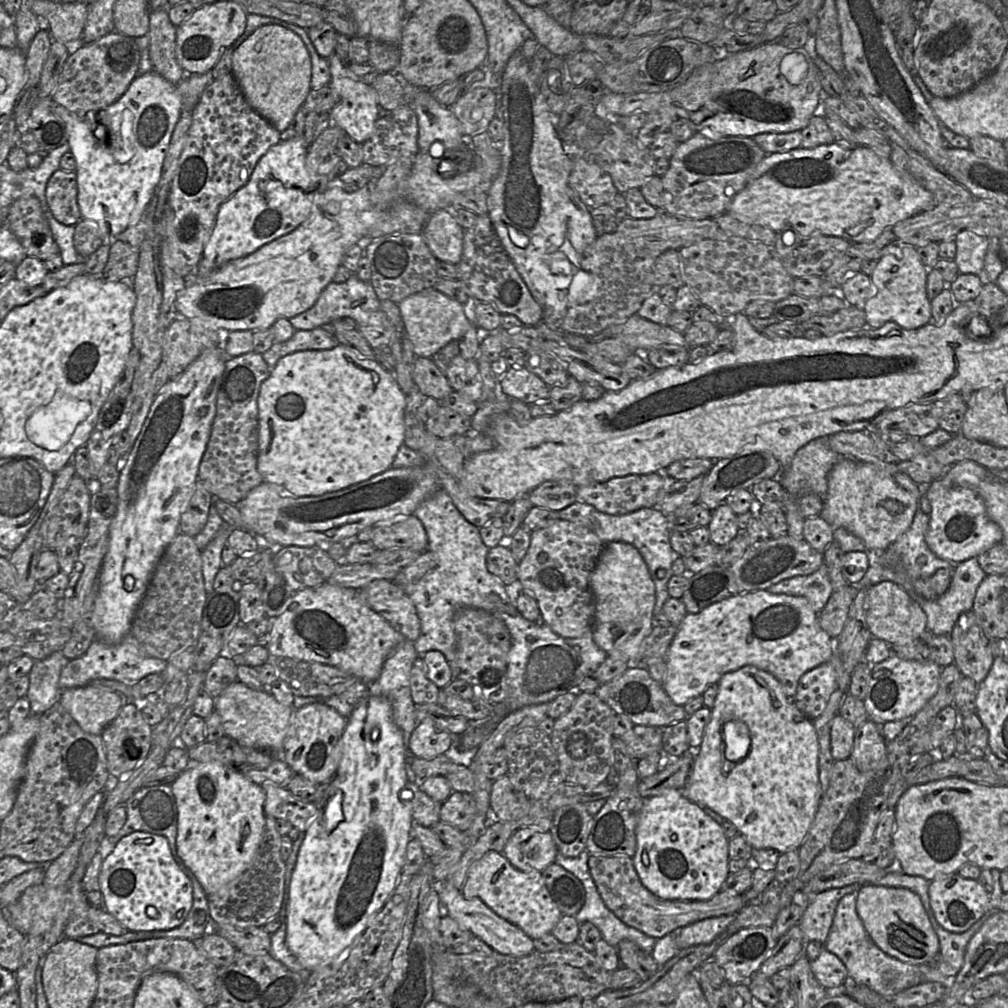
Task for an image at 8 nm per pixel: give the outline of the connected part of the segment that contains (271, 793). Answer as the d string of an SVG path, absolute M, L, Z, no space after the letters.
M264 782L261 786L266 794L265 817L284 819L304 834L316 817L320 804L302 801L285 786L273 782Z

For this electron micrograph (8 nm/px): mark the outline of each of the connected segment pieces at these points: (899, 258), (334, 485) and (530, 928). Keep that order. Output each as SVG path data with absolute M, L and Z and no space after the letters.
M901 243L887 249L888 252L880 257L869 276L875 295L868 298L863 305L866 327L879 328L889 321L905 329L928 324L932 320L931 300L927 295L928 268L923 265L912 245Z
M338 345L326 350L304 350L282 357L271 368L269 377L262 383L258 396L258 459L257 468L265 482L281 486L295 497L320 496L328 492L345 489L366 481L392 468L395 456L405 439L405 408L407 397L395 377L376 360L361 355L356 349Z
M489 851L468 869L461 893L467 899L479 898L497 915L518 926L532 940L551 933L562 913L553 901L540 871L521 871L508 861L502 852Z

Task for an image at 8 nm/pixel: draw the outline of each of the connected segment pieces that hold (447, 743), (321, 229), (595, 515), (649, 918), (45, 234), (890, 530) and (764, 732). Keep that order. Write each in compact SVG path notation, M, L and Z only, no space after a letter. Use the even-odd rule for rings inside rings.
M433 720L418 722L409 739L409 754L423 759L443 755L452 748L455 737Z
M333 185L315 195L309 217L290 233L263 245L258 250L247 256L224 264L205 277L199 277L193 273L192 276L186 278L186 286L181 292L178 293L176 300L176 309L178 314L180 317L199 319L209 325L209 328L214 330L225 329L229 331L260 331L270 328L280 318L290 319L300 313L303 313L316 303L324 288L333 281L333 277L338 267L342 264L342 257L345 251L353 244L363 243L365 240L368 240L368 234L372 228L372 225L375 224L377 220L378 209L375 208L371 203L370 189L368 186L364 186L357 191L349 193L343 189L343 186Z
M574 502L559 511L559 518L584 526L593 531L605 544L608 542L625 542L634 546L644 559L655 585L655 606L653 617L662 612L668 594L668 582L673 576L672 563L679 556L670 544L670 521L661 511L655 508L641 508L623 515L610 515L598 511L592 505Z
M590 854L588 867L606 907L626 925L655 939L662 938L678 928L706 918L736 914L750 903L746 902L743 894L728 894L722 890L708 900L662 899L642 884L632 857L627 855L600 856Z
M21 196L9 207L5 226L19 240L26 255L42 261L60 253L49 223L35 196Z
M841 458L827 477L828 488L821 516L831 527L844 528L859 537L871 553L880 553L889 548L912 524L917 512L915 497L899 486L894 477L880 468L850 458Z
M743 666L735 671L724 674L718 682L717 686L718 693L714 702L714 706L711 709L711 718L705 727L702 744L700 745L699 749L693 750L695 753L695 759L688 776L687 783L682 790L683 793L693 802L699 804L700 806L711 808L720 814L723 818L731 821L737 827L739 833L744 836L746 841L754 849L773 848L778 850L780 853L785 853L793 849L799 849L811 823L814 820L820 800L822 798L818 772L819 742L813 720L808 718L794 705L793 699L788 699L786 697L780 682L772 674L755 666ZM728 721L740 721L744 723L749 730L750 749L746 757L739 762L733 762L727 759L724 754L722 728L723 725Z

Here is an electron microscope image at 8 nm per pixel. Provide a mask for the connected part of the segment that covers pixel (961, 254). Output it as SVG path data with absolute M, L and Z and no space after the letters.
M964 229L955 236L954 258L959 273L983 275L984 260L991 239L972 230Z

